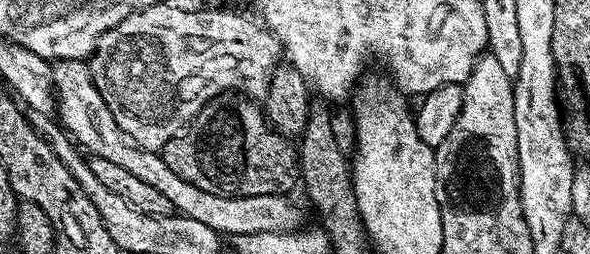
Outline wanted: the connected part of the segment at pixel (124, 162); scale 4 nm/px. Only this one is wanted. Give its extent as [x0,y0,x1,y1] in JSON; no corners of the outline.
[51,59,301,237]

